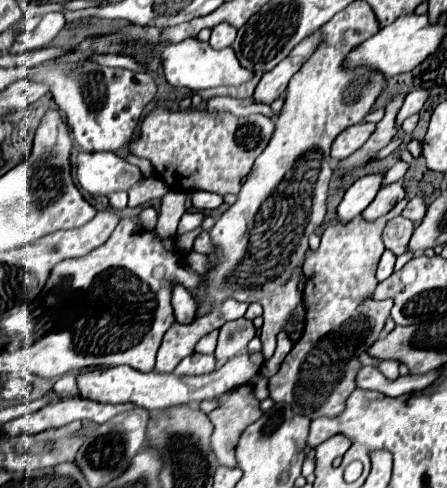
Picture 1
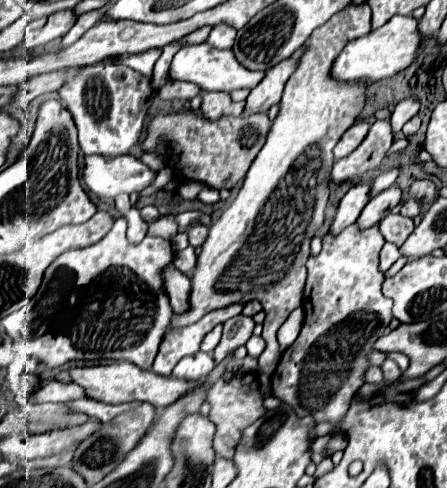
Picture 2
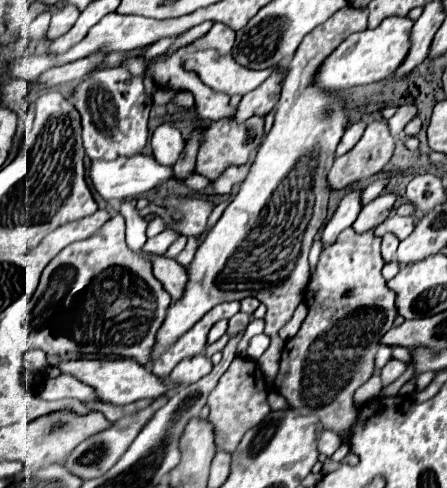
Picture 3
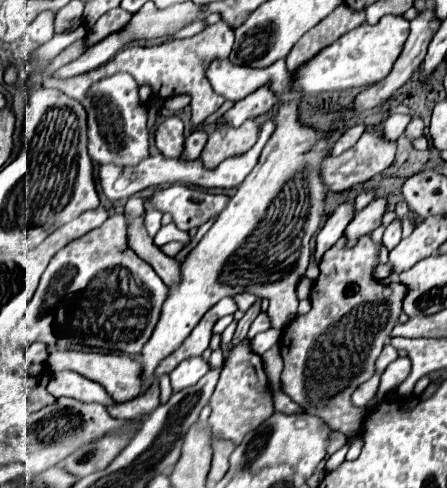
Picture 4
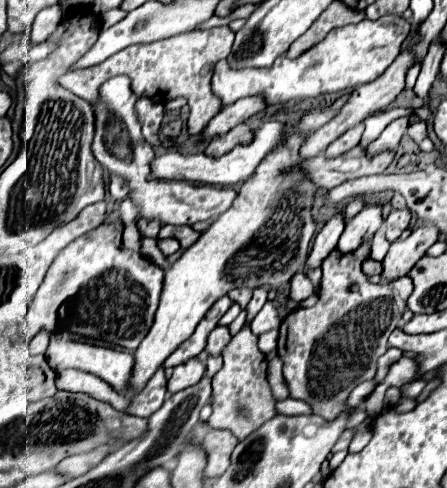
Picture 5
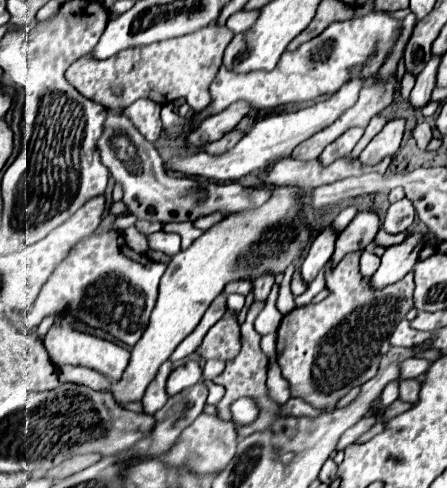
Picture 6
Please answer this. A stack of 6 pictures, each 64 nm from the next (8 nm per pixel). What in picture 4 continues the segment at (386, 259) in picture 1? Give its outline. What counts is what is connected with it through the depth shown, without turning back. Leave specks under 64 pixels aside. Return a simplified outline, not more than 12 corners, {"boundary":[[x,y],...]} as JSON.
{"boundary":[[394,218],[384,232],[384,246],[392,250],[402,238],[402,220]]}

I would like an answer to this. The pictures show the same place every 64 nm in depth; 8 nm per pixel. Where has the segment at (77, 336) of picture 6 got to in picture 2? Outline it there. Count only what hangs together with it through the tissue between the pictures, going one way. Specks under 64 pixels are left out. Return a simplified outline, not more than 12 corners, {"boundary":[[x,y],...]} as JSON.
{"boundary":[[132,362],[74,366],[70,378],[106,404],[164,408],[196,382]]}

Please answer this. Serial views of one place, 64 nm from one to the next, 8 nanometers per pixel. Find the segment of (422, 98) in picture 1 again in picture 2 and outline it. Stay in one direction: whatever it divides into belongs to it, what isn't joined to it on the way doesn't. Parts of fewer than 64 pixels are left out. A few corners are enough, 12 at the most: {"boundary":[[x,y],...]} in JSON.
{"boundary":[[416,98],[398,102],[392,118],[392,132],[398,134],[418,114]]}

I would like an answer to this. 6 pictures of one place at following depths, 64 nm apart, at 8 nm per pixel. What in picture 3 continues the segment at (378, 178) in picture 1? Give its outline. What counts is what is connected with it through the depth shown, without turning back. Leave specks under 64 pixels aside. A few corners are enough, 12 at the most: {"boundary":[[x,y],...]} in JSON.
{"boundary":[[360,192],[342,198],[322,230],[322,248],[352,226],[362,204]]}

